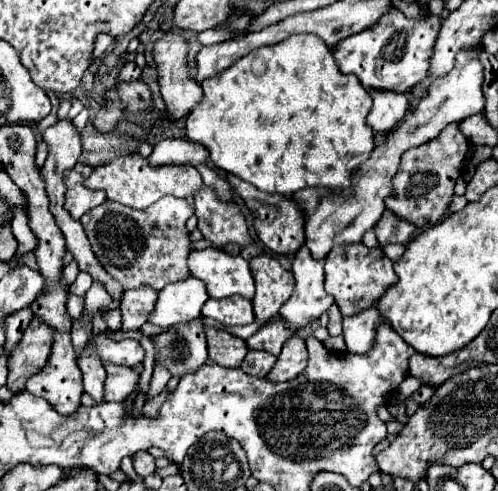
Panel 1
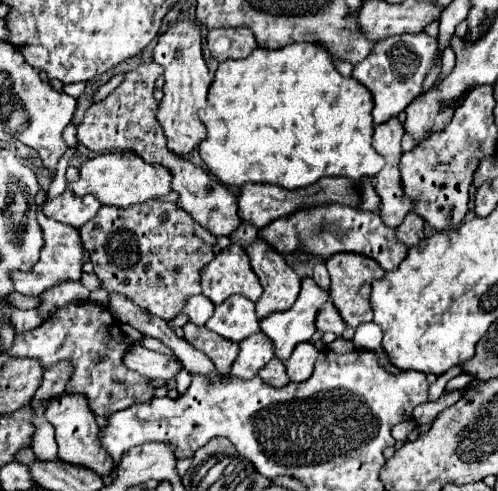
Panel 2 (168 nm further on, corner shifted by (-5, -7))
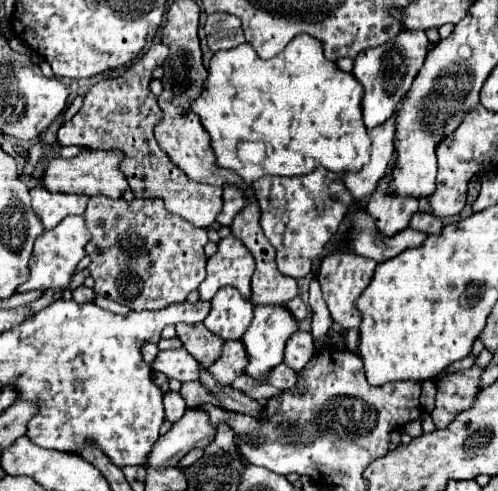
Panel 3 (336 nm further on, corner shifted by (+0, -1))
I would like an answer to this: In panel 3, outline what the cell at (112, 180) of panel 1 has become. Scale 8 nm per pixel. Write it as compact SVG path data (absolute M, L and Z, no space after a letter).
M88 150L80 152L74 158L52 158L44 176L42 186L50 192L62 192L62 194L84 194L84 196L108 196L112 200L118 200L122 192L128 188L128 182L124 174L118 170L118 162L122 160L122 154L114 152L102 152L102 150Z

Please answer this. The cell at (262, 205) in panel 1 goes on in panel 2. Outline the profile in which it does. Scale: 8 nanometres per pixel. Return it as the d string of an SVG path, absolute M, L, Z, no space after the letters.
M343 204L303 208L287 218L273 220L271 224L259 230L259 238L283 256L293 256L299 248L305 248L305 252L313 258L321 256L325 260L337 252L359 252L363 256L371 256L373 260L377 260L387 272L395 270L399 262L407 256L403 244L395 240L393 228L385 226L381 216L371 216L371 212L359 212L357 208Z

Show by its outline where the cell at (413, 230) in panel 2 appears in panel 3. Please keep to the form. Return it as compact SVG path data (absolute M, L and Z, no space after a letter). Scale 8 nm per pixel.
M416 212L410 220L410 228L416 228L416 230L422 230L426 234L440 234L442 230L442 222L440 218L436 218L434 214L430 212Z

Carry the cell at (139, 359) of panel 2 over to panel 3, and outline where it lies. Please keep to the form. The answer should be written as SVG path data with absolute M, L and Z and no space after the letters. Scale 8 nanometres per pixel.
M176 348L176 350L158 352L154 370L166 374L168 378L174 378L180 382L190 382L190 380L198 380L200 364L184 348Z

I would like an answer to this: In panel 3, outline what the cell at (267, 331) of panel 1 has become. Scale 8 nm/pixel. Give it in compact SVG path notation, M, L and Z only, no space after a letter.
M228 340L222 346L222 356L206 370L212 374L212 378L220 388L226 388L234 378L242 374L244 368L246 368L246 352L242 350L242 342Z

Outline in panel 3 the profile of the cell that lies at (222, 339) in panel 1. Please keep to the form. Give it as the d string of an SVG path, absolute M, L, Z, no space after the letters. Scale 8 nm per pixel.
M176 324L176 336L180 338L182 346L206 368L210 362L218 360L218 354L222 354L224 340L206 330L206 326L200 324Z

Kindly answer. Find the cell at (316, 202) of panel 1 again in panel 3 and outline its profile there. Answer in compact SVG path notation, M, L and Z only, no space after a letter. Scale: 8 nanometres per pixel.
M314 278L312 284L310 284L310 300L308 300L308 304L310 304L310 310L312 310L312 330L310 330L310 332L312 332L312 336L314 336L314 340L316 340L316 338L320 338L322 334L326 334L328 328L332 326L332 318L330 318L330 314L328 314L326 302L322 300L320 284L318 284L316 278Z

